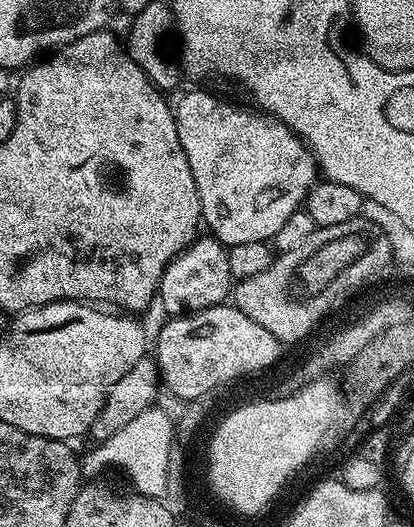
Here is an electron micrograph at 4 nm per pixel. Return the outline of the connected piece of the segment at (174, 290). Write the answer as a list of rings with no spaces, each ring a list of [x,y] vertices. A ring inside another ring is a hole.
[[[213,235],[199,236],[185,251],[178,253],[158,284],[157,300],[166,315],[189,315],[223,304],[231,296],[234,276],[228,265],[230,250]]]

